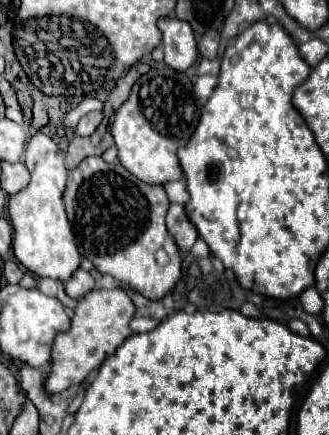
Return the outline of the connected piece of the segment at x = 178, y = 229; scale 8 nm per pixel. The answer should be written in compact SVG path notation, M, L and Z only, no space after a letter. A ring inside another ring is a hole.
M170 204L170 210L166 214L166 226L174 236L180 252L190 252L190 248L198 238L198 230L186 216L186 210L182 204Z

